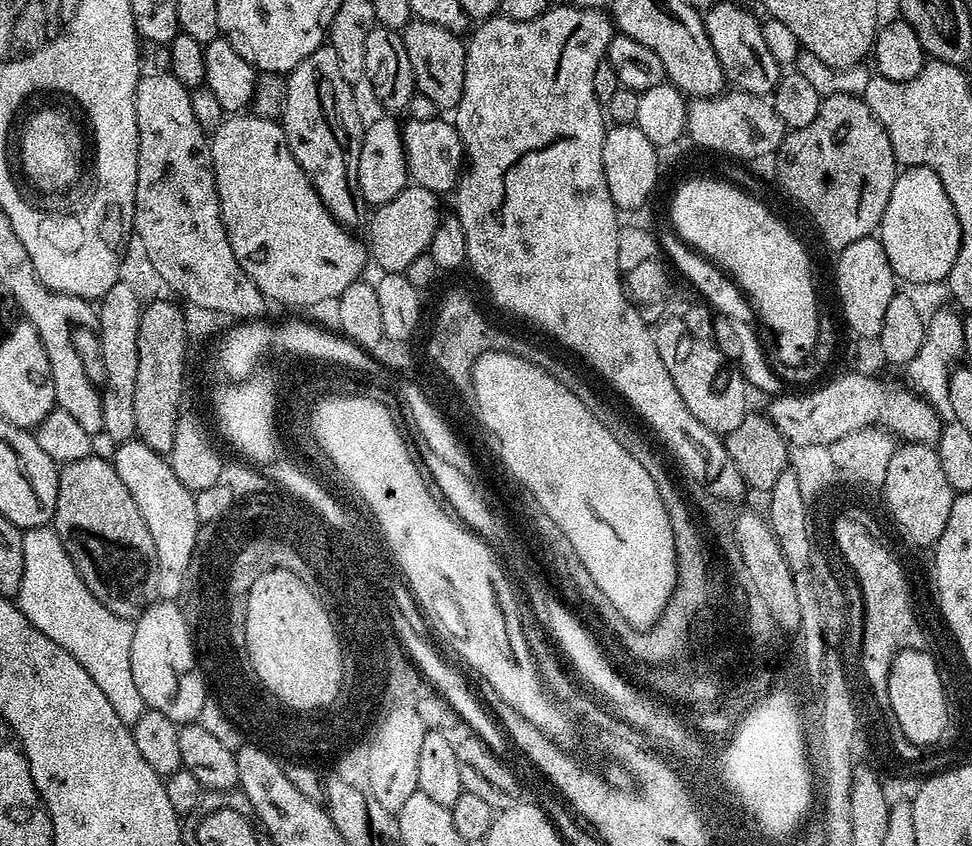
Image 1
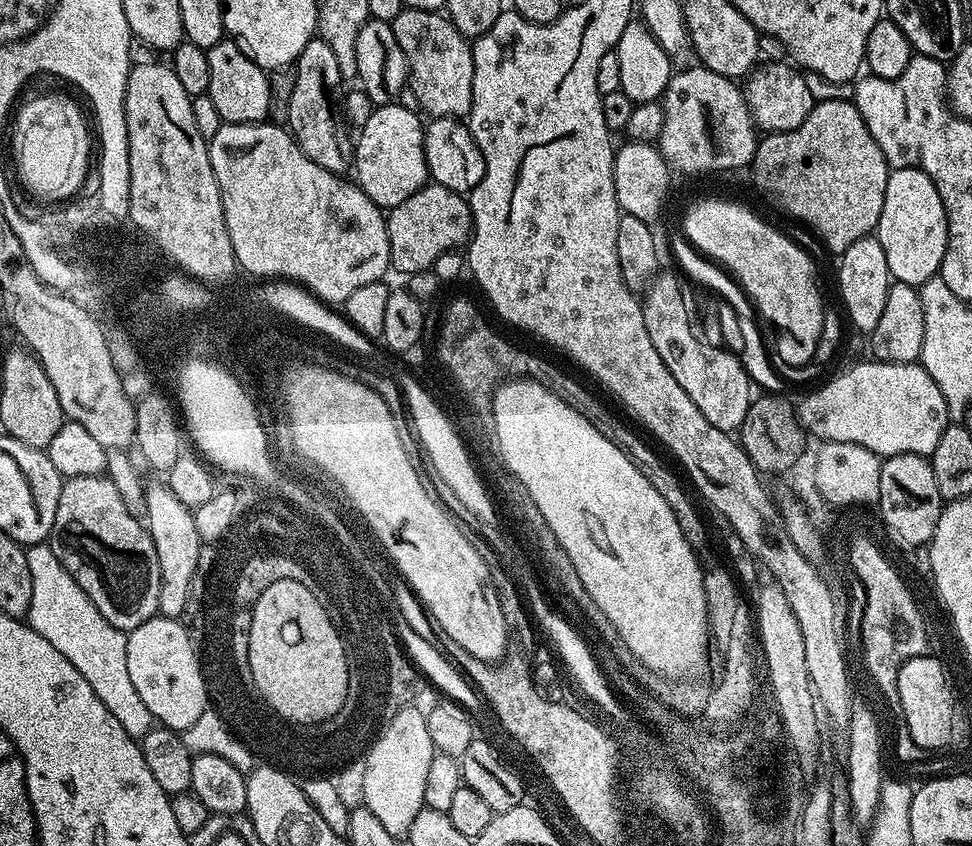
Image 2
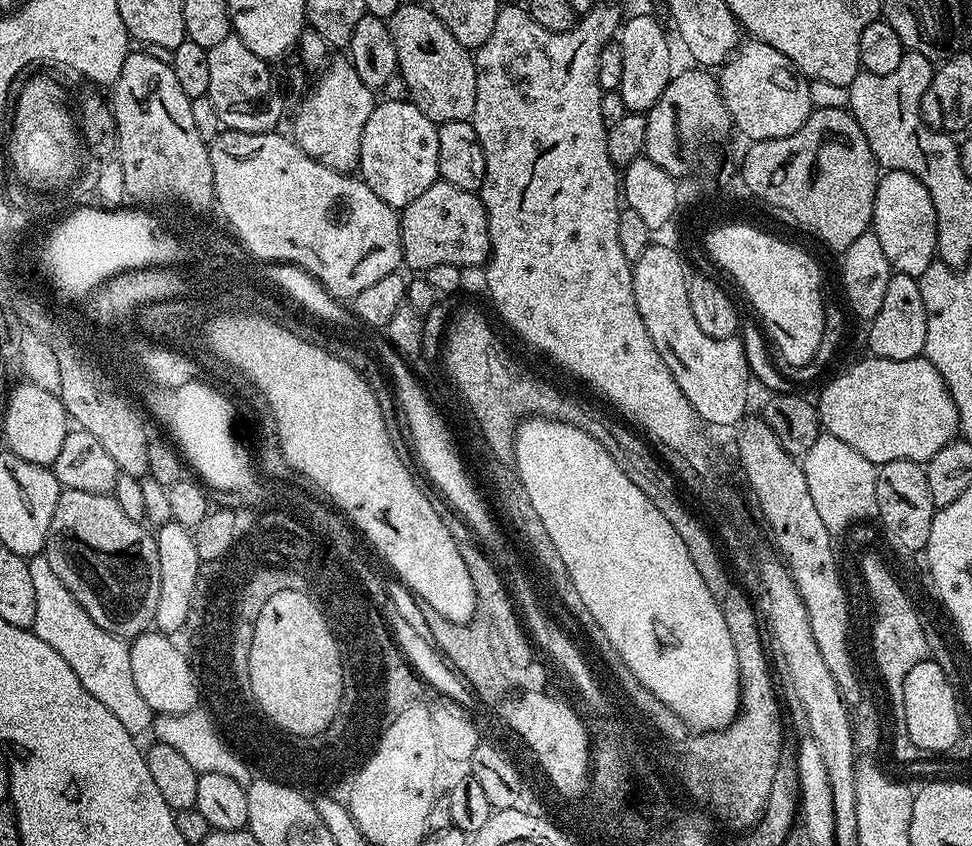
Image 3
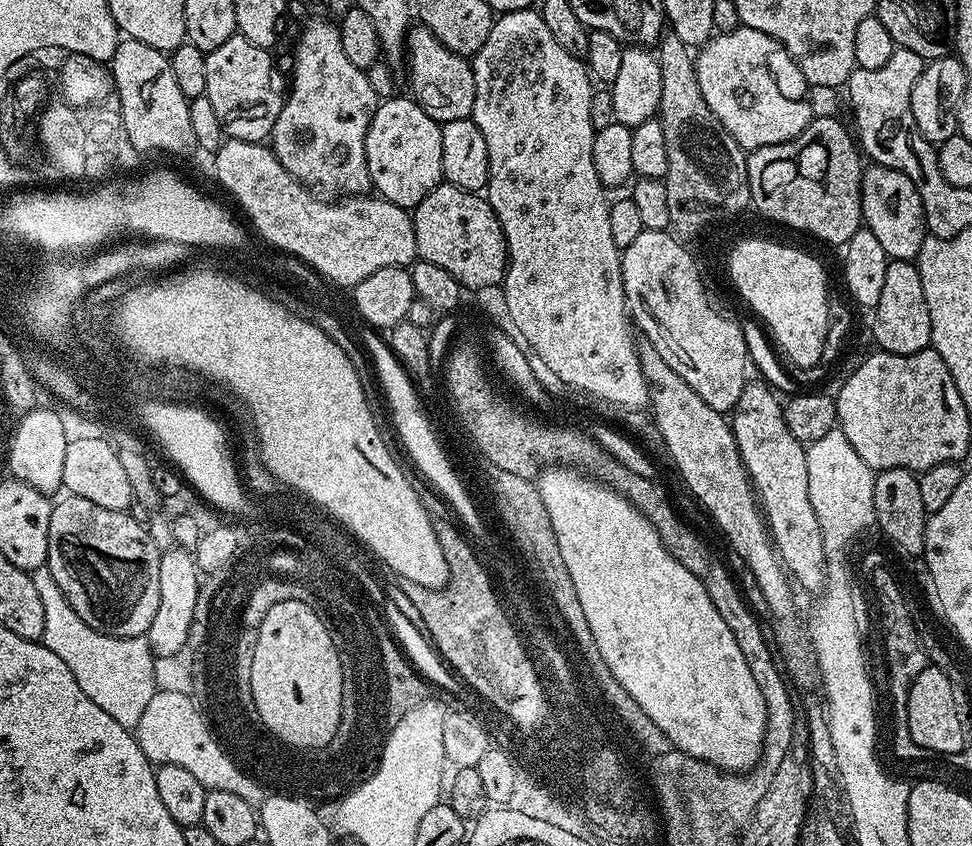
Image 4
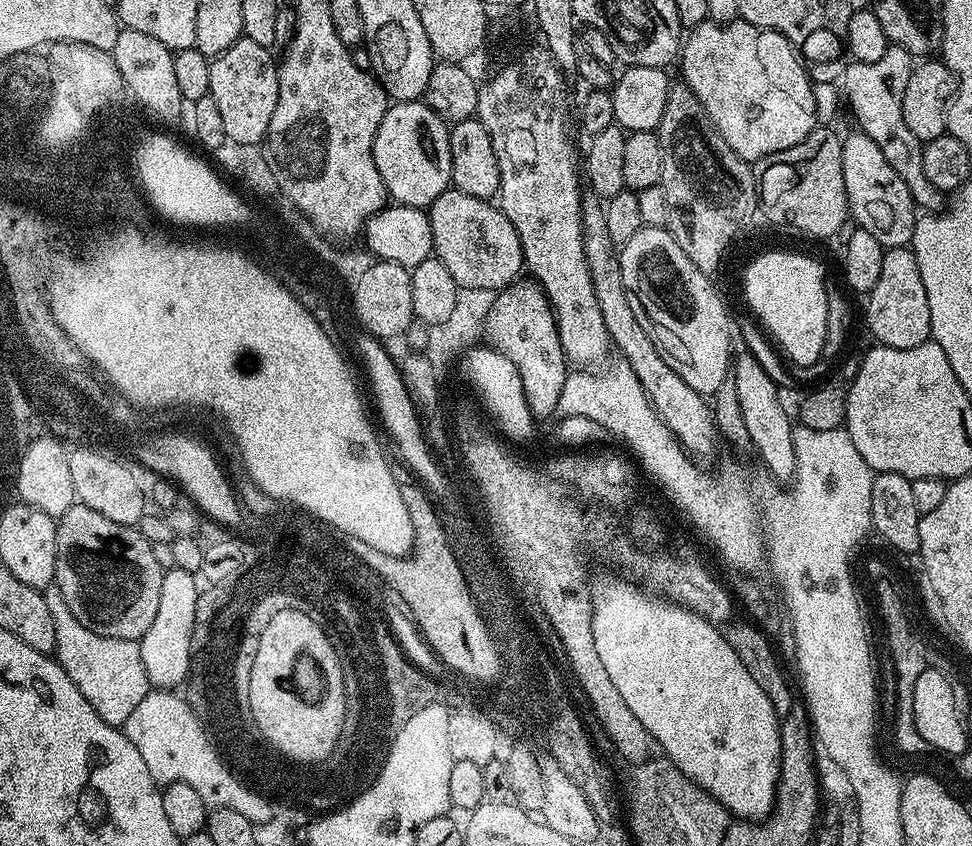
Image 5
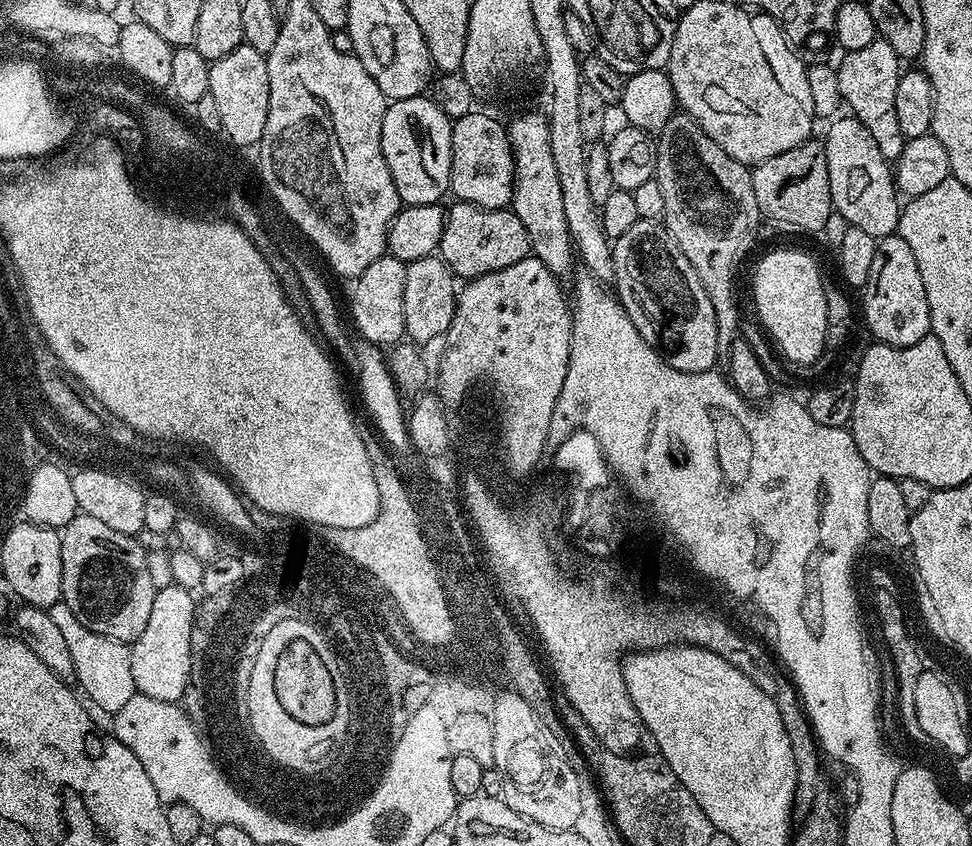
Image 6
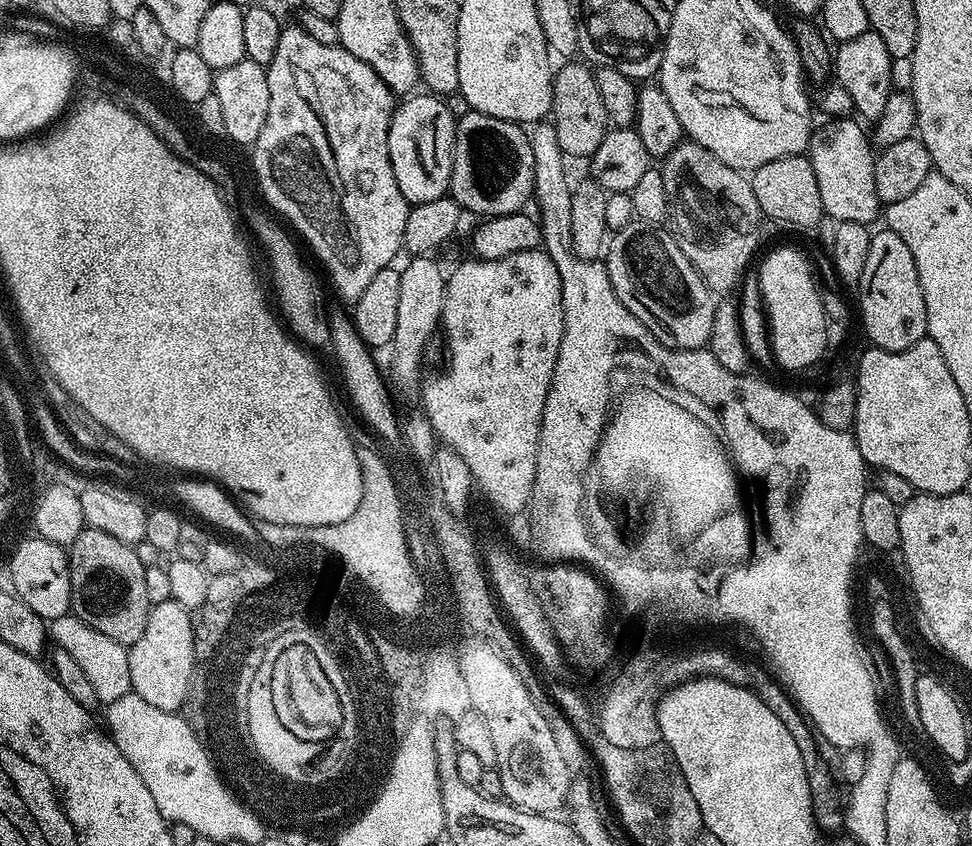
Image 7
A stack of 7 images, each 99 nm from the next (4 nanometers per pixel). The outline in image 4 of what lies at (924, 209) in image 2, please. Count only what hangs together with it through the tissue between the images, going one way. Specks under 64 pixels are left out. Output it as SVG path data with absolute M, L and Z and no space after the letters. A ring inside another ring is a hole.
M881 164L865 167L862 186L860 187L862 202L863 227L868 228L882 242L882 250L894 260L915 261L922 250L922 242L926 239L922 198L918 198L918 190L914 190L914 182L906 178L898 170L890 170Z

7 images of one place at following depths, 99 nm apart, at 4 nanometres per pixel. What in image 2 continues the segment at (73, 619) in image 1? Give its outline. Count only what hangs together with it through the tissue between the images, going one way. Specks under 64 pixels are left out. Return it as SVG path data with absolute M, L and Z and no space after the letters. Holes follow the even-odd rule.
M47 542L31 545L26 551L26 566L30 566L30 606L26 623L35 632L42 634L86 682L90 682L90 690L102 698L102 706L118 718L122 730L126 734L142 738L154 727L154 721L146 702L134 690L134 682L130 682L130 670L126 667L127 635L120 628L110 626L102 614L98 614L98 606L82 594L82 586L70 578L66 566L54 558L54 550Z

